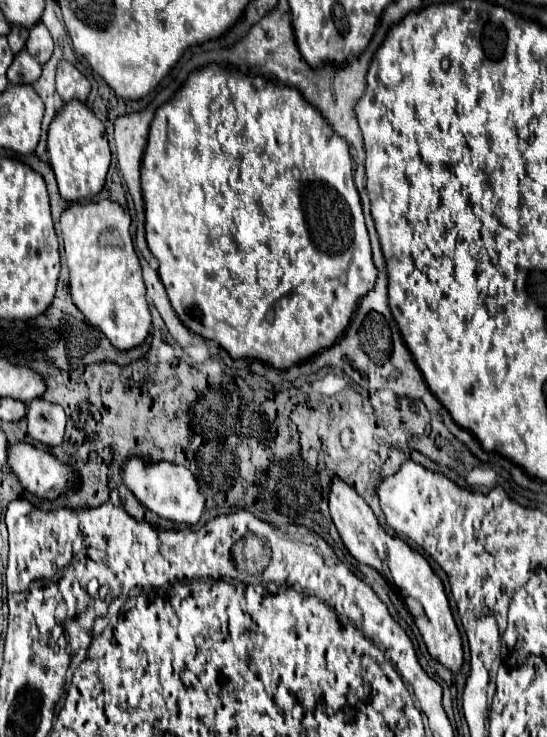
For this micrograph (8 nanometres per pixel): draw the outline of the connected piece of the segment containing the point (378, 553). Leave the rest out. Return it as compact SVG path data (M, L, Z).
M334 476L332 484L330 484L328 508L330 508L330 516L336 524L338 534L342 538L342 542L346 544L348 552L360 564L368 564L368 566L376 568L388 582L392 582L400 590L400 594L404 598L414 598L422 604L426 618L414 618L414 620L416 620L416 626L418 626L418 630L420 630L420 634L426 642L426 648L428 648L430 656L436 658L438 662L442 662L450 672L460 674L460 670L464 666L462 636L460 636L460 630L454 622L444 586L442 586L440 578L432 572L426 558L422 558L418 552L414 552L400 538L394 538L390 534L386 534L384 528L378 524L378 520L376 520L374 512L370 510L370 506L364 502L364 498L360 498L356 494L356 490L352 490L338 476Z

